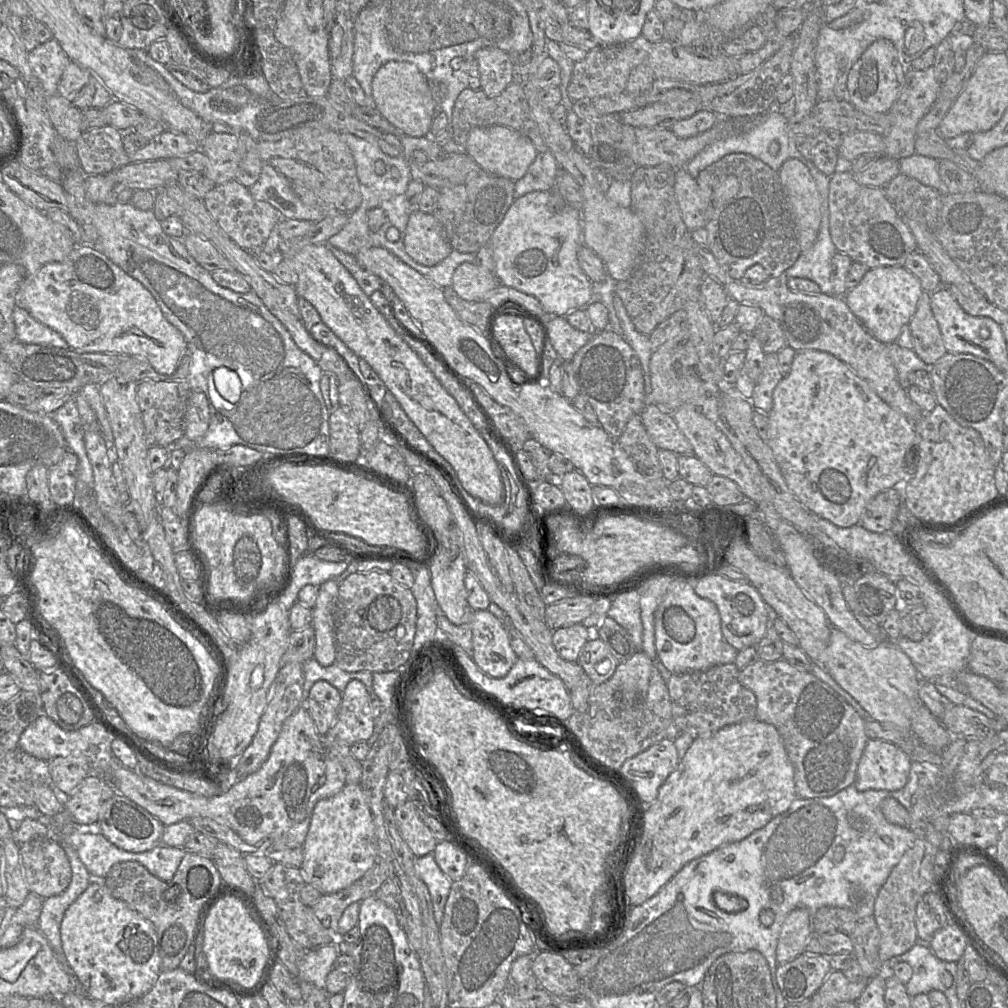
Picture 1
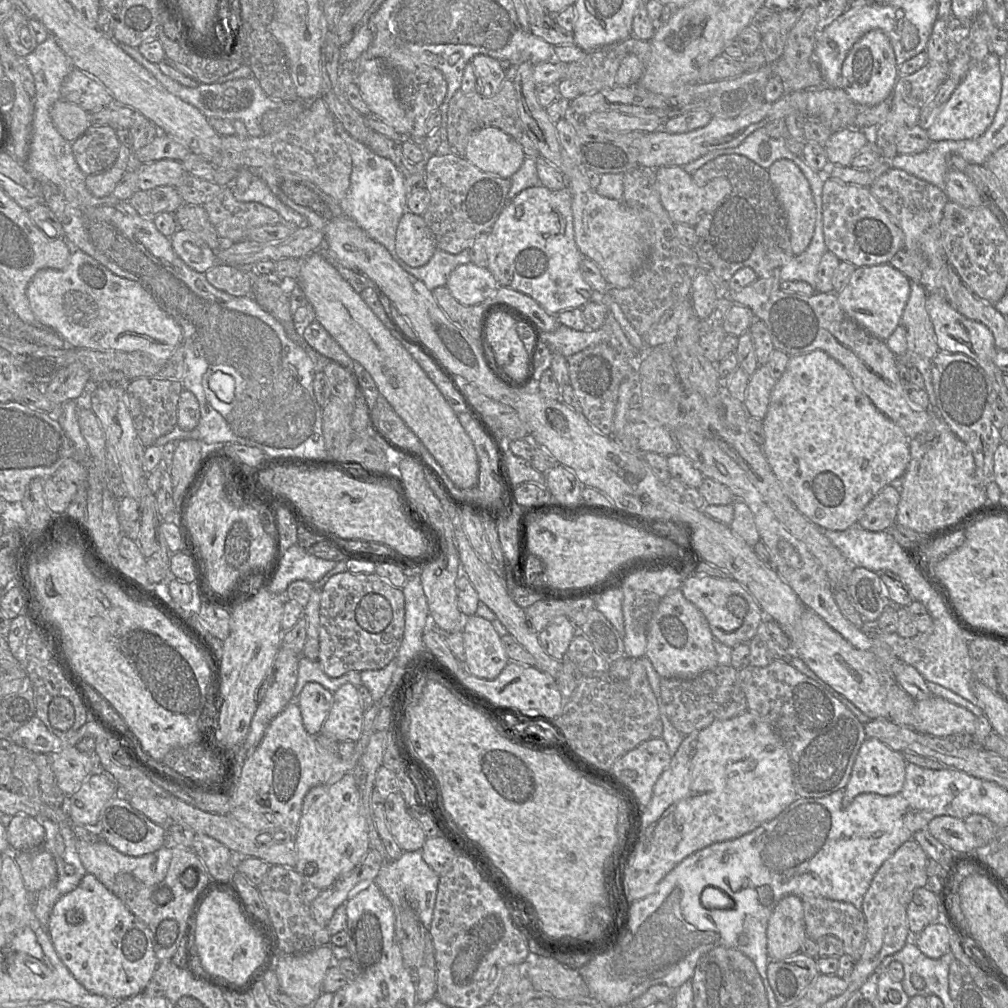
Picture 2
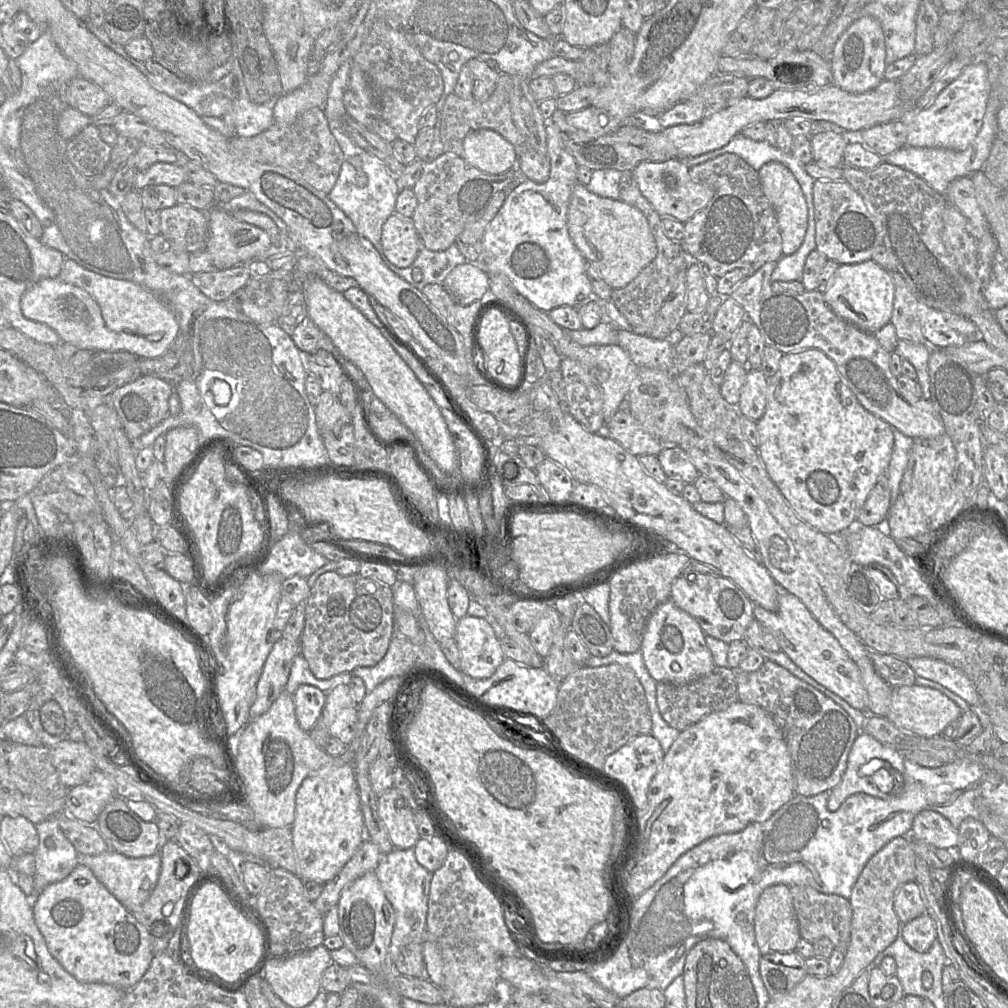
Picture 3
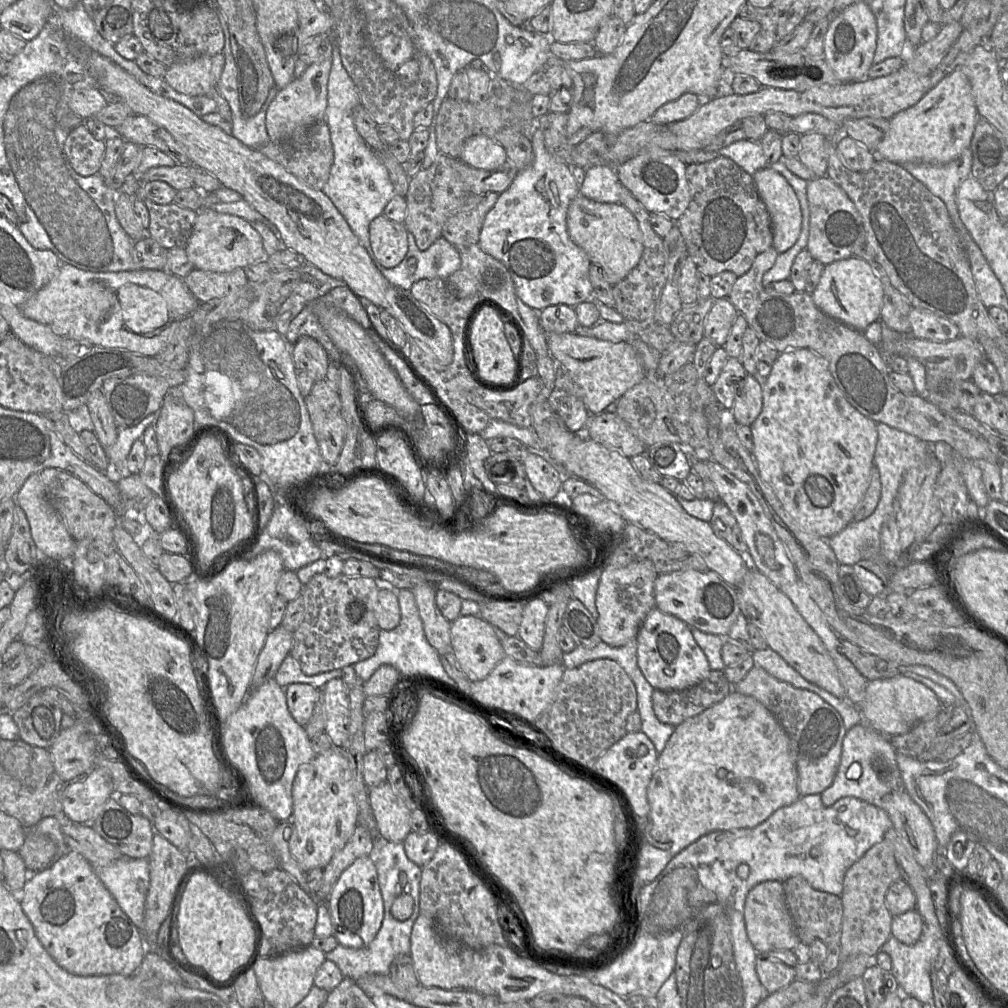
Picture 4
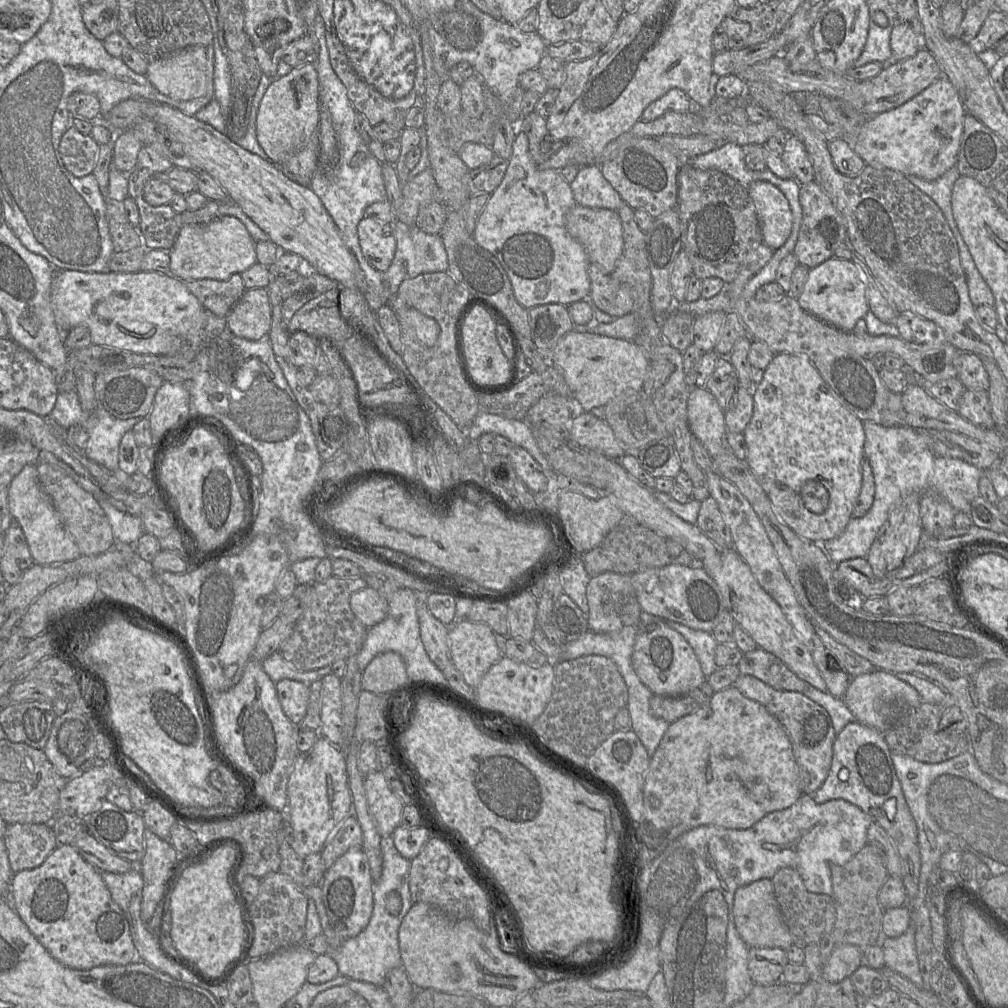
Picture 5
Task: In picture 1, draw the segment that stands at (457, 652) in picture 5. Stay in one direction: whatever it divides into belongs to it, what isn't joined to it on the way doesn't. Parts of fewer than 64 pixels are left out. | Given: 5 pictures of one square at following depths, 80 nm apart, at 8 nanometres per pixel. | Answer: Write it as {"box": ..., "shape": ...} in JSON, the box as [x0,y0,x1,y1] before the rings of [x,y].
{"box":[471,609,517,678],"shape":[[[486,609],[473,612],[471,627],[476,665],[493,678],[505,677],[517,661],[505,625]]]}

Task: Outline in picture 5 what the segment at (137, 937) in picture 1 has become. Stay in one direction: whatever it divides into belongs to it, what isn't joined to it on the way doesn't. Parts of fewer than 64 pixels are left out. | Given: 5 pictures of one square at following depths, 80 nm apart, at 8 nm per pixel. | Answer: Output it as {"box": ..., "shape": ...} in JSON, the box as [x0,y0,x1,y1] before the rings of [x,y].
{"box":[10,844,140,970],"shape":[[[59,844],[38,867],[22,870],[10,880],[12,906],[33,936],[61,964],[75,970],[140,962],[128,921],[112,900],[101,873],[87,863],[75,847]]]}

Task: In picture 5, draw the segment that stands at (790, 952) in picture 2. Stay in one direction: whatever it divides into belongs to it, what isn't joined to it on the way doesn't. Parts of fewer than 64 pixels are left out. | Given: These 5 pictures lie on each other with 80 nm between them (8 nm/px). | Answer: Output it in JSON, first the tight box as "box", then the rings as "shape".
{"box":[733,878,793,950],"shape":[[[762,878],[739,887],[734,895],[733,914],[736,929],[748,947],[787,950],[793,945],[780,913],[771,879]]]}

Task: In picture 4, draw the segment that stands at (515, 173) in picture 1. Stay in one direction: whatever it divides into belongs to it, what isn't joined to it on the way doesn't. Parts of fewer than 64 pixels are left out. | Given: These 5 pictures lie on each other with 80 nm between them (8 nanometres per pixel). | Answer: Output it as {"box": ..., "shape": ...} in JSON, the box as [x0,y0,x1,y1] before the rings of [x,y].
{"box":[460,135,507,170],"shape":[[[477,135],[464,142],[460,159],[476,169],[496,170],[507,162],[507,154],[498,143],[486,136]]]}

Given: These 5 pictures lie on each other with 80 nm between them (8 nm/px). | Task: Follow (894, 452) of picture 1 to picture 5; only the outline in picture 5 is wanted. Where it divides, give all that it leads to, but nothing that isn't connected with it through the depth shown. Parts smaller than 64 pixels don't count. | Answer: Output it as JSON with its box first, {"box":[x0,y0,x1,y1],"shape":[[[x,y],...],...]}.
{"box":[743,353,865,542],"shape":[[[777,353],[766,368],[759,384],[752,389],[754,406],[751,420],[745,427],[743,434],[747,445],[746,462],[756,480],[762,486],[777,514],[800,537],[816,542],[827,541],[839,536],[853,517],[852,512],[862,486],[862,458],[864,457],[865,431],[863,421],[844,407],[824,381],[808,356],[803,354]]]}

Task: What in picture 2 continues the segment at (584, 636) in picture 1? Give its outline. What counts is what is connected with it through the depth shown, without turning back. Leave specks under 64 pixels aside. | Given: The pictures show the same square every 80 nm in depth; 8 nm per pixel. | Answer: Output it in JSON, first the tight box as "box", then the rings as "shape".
{"box":[538,617,577,660],"shape":[[[557,617],[538,633],[538,640],[550,657],[565,660],[569,644],[576,634],[577,627],[567,617]]]}

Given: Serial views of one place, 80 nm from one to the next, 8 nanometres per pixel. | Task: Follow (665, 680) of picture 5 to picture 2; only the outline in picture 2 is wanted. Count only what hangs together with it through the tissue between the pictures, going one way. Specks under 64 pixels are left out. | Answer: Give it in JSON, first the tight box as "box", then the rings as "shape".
{"box":[645,589,718,679],"shape":[[[676,589],[660,601],[652,614],[645,657],[661,678],[692,679],[718,666],[714,640],[703,613]]]}

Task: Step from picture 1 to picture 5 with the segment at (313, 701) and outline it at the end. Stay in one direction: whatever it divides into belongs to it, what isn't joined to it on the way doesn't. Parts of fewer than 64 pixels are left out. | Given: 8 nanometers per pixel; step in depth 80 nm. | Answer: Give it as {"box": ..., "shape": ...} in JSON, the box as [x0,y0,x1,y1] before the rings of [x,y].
{"box":[275,679,310,725],"shape":[[[282,679],[275,683],[277,696],[284,714],[295,725],[300,725],[306,715],[310,689],[304,682]]]}

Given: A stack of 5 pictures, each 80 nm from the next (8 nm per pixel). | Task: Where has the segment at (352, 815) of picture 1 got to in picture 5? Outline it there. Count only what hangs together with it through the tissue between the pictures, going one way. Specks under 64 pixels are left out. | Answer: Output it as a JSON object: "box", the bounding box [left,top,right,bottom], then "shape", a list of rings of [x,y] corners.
{"box":[282,736,352,857],"shape":[[[320,736],[309,751],[298,755],[287,784],[286,811],[282,813],[293,829],[293,849],[300,857],[319,852],[332,829],[352,814],[343,752],[324,736]]]}

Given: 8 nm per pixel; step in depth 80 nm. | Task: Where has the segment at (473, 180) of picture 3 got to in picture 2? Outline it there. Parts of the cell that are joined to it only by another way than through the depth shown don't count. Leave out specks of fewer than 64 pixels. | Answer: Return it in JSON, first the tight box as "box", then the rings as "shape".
{"box":[422,154,511,254],"shape":[[[448,154],[428,157],[425,161],[425,186],[430,194],[430,202],[422,217],[431,231],[438,250],[458,254],[472,247],[475,239],[482,233],[488,233],[507,204],[507,194],[511,180],[491,173],[485,173],[475,167],[463,156]]]}

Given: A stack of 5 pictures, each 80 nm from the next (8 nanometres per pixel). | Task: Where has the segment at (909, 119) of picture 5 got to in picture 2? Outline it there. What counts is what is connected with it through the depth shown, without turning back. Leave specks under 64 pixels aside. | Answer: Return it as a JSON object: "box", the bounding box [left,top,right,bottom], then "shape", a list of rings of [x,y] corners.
{"box":[927,53,1001,142],"shape":[[[989,53],[969,70],[927,128],[928,137],[932,142],[973,139],[987,130],[993,122],[1001,99],[1001,64],[1001,58]]]}

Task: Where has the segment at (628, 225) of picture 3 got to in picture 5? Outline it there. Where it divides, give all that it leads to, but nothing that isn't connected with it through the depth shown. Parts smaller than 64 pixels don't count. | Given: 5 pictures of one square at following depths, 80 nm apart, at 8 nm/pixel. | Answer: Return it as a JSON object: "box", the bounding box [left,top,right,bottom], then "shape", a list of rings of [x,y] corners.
{"box":[565,204,623,274],"shape":[[[575,204],[565,216],[568,233],[585,249],[590,263],[611,274],[623,251],[622,224],[617,211]]]}

